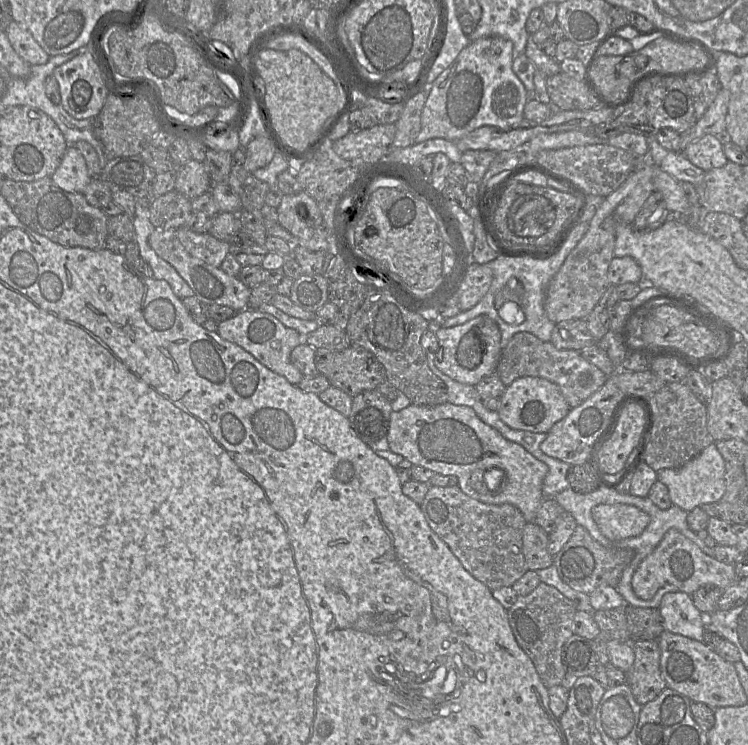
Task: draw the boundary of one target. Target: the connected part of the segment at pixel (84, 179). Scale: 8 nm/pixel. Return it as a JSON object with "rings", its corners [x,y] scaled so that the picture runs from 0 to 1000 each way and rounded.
{"rings":[[[91,195],[78,226],[67,239],[83,255],[110,260],[123,242],[112,211],[99,195]]]}

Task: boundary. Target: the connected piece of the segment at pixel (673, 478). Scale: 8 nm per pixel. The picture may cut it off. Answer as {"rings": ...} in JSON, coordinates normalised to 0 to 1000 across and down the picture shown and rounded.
{"rings":[[[956,595],[941,601],[930,613],[908,628],[890,628],[878,632],[878,644],[893,655],[897,675],[922,687],[940,677],[963,671],[969,662],[969,620]]]}

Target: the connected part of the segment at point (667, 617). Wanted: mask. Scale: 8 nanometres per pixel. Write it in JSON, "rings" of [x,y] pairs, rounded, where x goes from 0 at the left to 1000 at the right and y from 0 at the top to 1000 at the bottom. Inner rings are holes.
{"rings":[[[909,793],[889,797],[881,821],[888,846],[940,860],[944,827],[928,813],[924,799]]]}

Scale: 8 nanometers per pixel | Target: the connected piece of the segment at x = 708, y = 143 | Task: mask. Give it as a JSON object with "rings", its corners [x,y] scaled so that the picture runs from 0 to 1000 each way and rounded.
{"rings":[[[944,180],[921,192],[912,204],[928,223],[941,231],[967,224],[973,217],[965,187],[952,180]]]}

